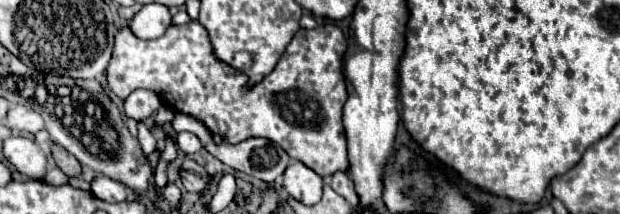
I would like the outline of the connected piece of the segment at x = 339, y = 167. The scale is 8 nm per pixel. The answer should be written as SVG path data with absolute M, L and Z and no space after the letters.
M190 21L190 23L186 23L186 25L178 25L178 27L170 25L170 27L168 27L168 37L158 37L158 39L152 39L152 41L138 39L128 27L124 27L120 33L116 33L114 53L112 53L112 59L110 59L110 65L108 65L108 71L106 71L106 73L108 73L108 87L110 87L118 97L122 97L122 99L126 99L134 89L140 89L140 87L152 89L152 91L156 91L156 93L166 101L166 105L172 107L176 113L192 115L192 117L196 117L198 121L202 121L202 123L210 129L212 135L226 135L228 143L242 143L242 141L246 141L246 139L250 139L250 137L270 139L270 141L278 143L292 159L304 163L306 167L310 167L312 171L316 171L320 177L326 179L326 177L332 177L336 171L348 173L346 135L344 135L344 125L342 125L342 107L344 107L346 97L348 97L348 95L346 95L346 79L344 79L344 53L346 53L346 49L348 49L348 43L344 41L342 29L336 27L336 25L332 25L332 23L330 23L330 25L318 25L316 29L300 29L300 31L296 33L296 37L290 41L290 45L286 47L286 51L282 53L282 57L280 57L280 61L276 63L274 71L272 71L262 83L258 83L256 87L250 89L250 87L246 87L246 75L244 75L244 73L240 73L240 71L236 71L236 69L232 69L232 67L228 67L228 65L224 65L222 61L218 61L218 59L214 57L212 47L210 47L210 39L208 39L208 31L206 31L200 23L196 23L196 21Z

